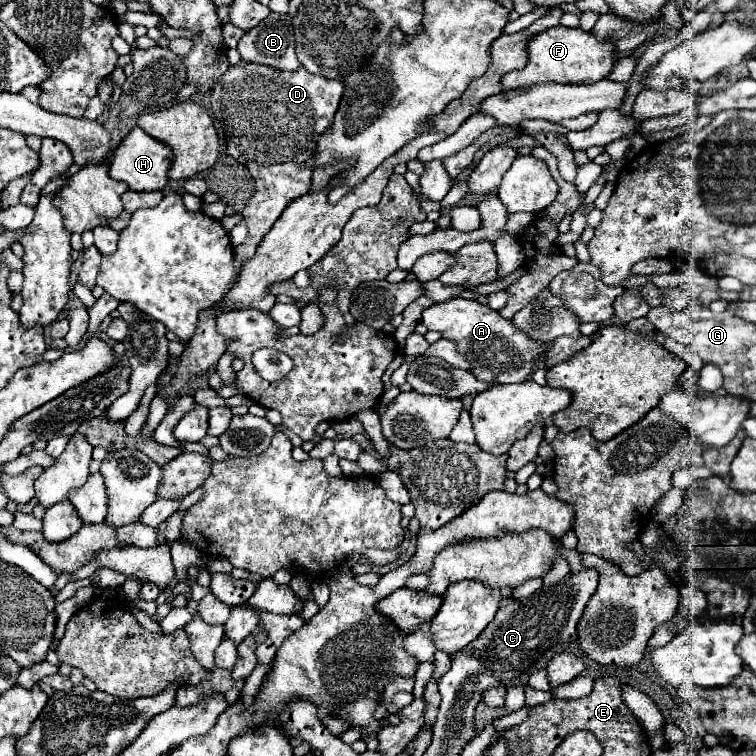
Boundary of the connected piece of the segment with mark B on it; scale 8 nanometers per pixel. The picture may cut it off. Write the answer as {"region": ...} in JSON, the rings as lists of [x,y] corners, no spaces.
{"region":[[[270,13],[260,25],[246,31],[238,41],[238,51],[244,61],[268,65],[280,71],[300,67],[294,53],[292,17],[286,13]]]}

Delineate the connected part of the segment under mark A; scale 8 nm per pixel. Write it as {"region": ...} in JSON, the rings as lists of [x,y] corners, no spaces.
{"region":[[[450,299],[436,303],[422,313],[422,323],[430,331],[442,333],[444,339],[458,347],[458,353],[472,365],[472,375],[484,383],[522,383],[536,369],[538,359],[552,343],[534,341],[520,331],[510,319],[504,319],[498,311],[482,305],[474,299]]]}

